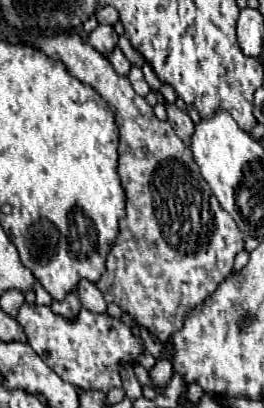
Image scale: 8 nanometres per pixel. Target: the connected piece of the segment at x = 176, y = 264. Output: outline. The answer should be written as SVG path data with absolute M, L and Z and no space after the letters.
M75 32L43 36L21 34L21 40L45 52L49 58L61 60L77 80L95 88L115 114L119 128L119 176L127 196L127 216L119 224L119 238L107 256L107 270L97 282L97 288L107 302L115 302L135 320L137 326L147 328L161 342L167 342L175 332L179 332L179 328L183 328L183 320L191 308L203 304L203 300L211 296L211 292L215 292L215 288L227 280L227 276L231 276L233 258L243 250L245 236L211 194L207 182L199 174L197 164L191 160L191 150L175 134L171 124L159 122L155 118L153 108L143 96L135 94L129 78L117 74L101 52L91 48L91 44L87 44Z

